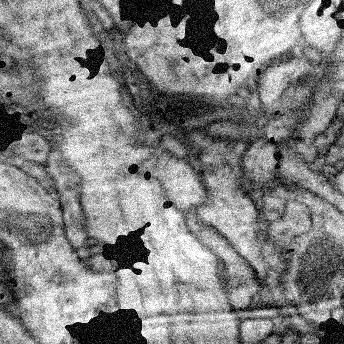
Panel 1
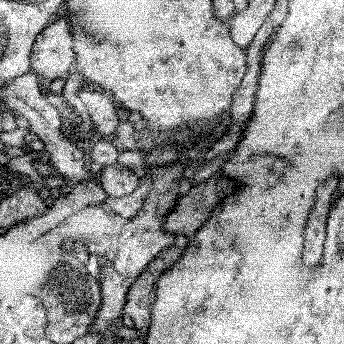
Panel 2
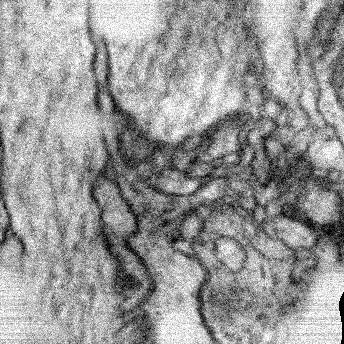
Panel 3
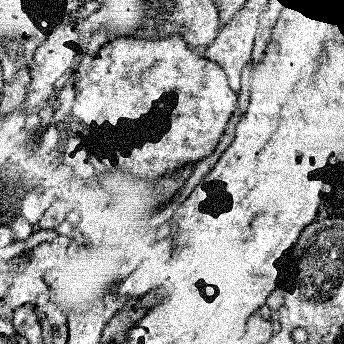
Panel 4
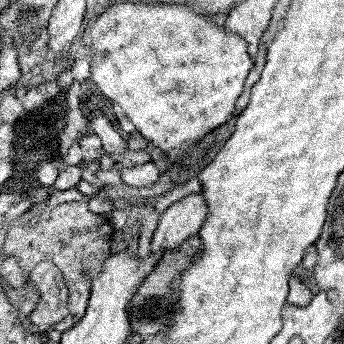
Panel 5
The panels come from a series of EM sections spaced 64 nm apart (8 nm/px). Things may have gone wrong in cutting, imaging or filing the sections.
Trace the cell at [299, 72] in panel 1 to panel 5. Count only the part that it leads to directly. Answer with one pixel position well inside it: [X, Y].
[113, 143]

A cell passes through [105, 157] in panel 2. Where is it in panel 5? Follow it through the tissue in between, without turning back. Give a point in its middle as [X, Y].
[130, 158]

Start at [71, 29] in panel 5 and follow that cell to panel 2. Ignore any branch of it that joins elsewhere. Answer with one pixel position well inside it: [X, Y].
[53, 58]

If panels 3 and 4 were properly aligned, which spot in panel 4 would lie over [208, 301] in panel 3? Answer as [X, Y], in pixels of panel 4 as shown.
[63, 335]

